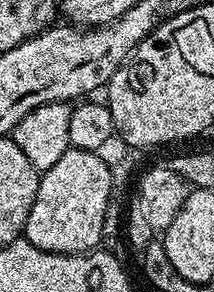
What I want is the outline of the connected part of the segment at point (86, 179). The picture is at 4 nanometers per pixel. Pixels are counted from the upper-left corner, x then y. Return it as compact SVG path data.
M69 147L62 159L54 163L54 167L43 170L38 195L34 199L34 207L30 207L23 232L29 245L47 253L90 253L103 242L102 223L106 215L106 203L110 199L112 170L109 162L104 162L100 156L99 152L91 153Z

